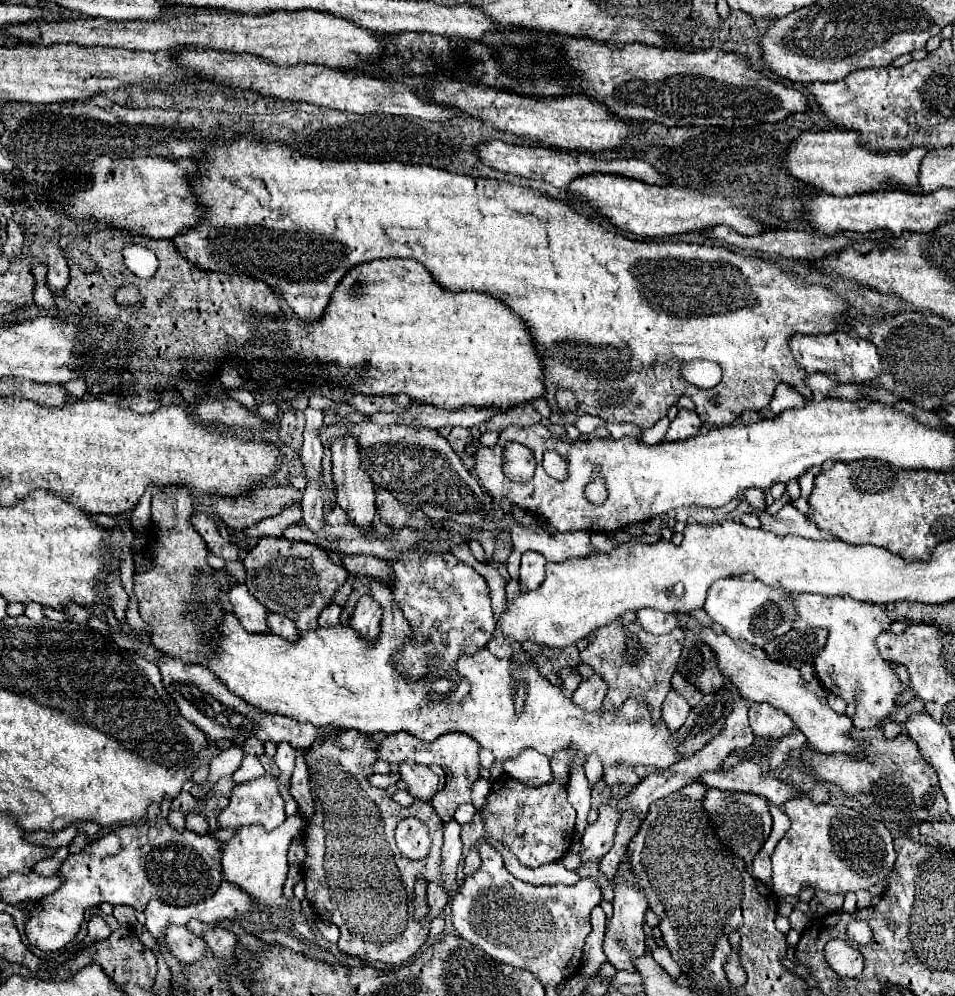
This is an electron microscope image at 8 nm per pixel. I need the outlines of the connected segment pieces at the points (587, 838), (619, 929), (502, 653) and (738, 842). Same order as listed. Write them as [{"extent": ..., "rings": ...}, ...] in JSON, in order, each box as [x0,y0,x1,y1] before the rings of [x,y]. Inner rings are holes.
[{"extent":[581,805,619,861],"rings":[[[611,805],[599,807],[599,819],[589,825],[581,837],[581,861],[599,861],[609,849],[613,847],[613,837],[615,837],[615,827],[619,819],[619,809]]]},{"extent":[603,861,649,971],"rings":[[[627,861],[621,863],[619,875],[615,877],[615,901],[613,901],[615,913],[613,917],[607,919],[605,927],[605,941],[603,941],[603,951],[607,955],[607,961],[615,965],[619,971],[635,971],[633,959],[645,955],[645,933],[643,933],[643,923],[645,923],[645,911],[649,909],[645,893],[639,889]]]},{"extent":[487,629,513,657],"rings":[[[497,629],[495,635],[491,637],[491,641],[487,643],[487,649],[495,655],[495,657],[511,657],[513,655],[513,645],[509,645],[509,641],[505,641],[501,637],[501,631]]]},{"extent":[705,789,771,865],"rings":[[[707,789],[705,793],[705,811],[709,813],[709,821],[715,825],[715,833],[719,833],[719,841],[729,845],[729,851],[733,851],[737,857],[741,857],[747,865],[753,863],[753,857],[763,847],[771,833],[771,813],[769,803],[765,797],[757,797],[751,793],[729,793],[729,791],[717,791]]]}]

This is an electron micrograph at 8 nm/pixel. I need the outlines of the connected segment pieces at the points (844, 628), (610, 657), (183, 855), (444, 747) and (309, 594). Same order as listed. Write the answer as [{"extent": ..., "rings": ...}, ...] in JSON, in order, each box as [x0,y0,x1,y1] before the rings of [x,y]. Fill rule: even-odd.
[{"extent":[791,593,903,729],"rings":[[[791,593],[797,609],[797,619],[793,623],[795,631],[823,627],[829,631],[825,649],[815,659],[815,673],[819,681],[847,703],[855,703],[853,725],[855,729],[879,727],[897,709],[895,701],[903,693],[903,683],[897,677],[895,663],[879,657],[875,639],[881,631],[889,629],[893,619],[885,613],[881,605],[869,605],[855,601],[847,595],[825,597],[825,595],[799,595]]]},{"extent":[581,619,685,719],"rings":[[[617,619],[611,625],[595,629],[595,639],[585,651],[581,651],[581,661],[591,665],[595,673],[607,683],[603,709],[613,711],[621,707],[623,701],[637,697],[649,705],[651,717],[659,719],[661,703],[671,691],[671,677],[677,669],[683,641],[685,641],[685,633],[679,627],[669,634],[657,636],[643,631],[639,623],[631,623],[625,627]]]},{"extent":[25,815,221,953],"rings":[[[159,815],[155,827],[149,827],[147,821],[143,821],[139,825],[125,825],[125,827],[113,829],[105,837],[91,841],[81,853],[69,855],[61,863],[61,869],[57,873],[65,877],[65,885],[61,885],[57,893],[51,893],[49,897],[39,899],[37,907],[27,913],[27,921],[25,921],[25,935],[29,943],[43,953],[57,951],[67,943],[71,943],[73,937],[77,935],[77,929],[81,927],[85,909],[93,905],[101,905],[101,903],[131,905],[133,909],[143,911],[149,899],[163,899],[165,903],[171,903],[171,905],[189,905],[211,897],[217,891],[217,885],[221,883],[221,841],[217,841],[211,835],[197,835],[189,829],[175,831],[167,823],[167,819]],[[165,869],[167,871],[171,869],[169,879],[161,875]]]},{"extent":[381,732,479,823],"rings":[[[399,732],[387,735],[381,743],[381,759],[389,763],[401,763],[404,760],[414,760],[421,765],[439,765],[445,771],[445,787],[433,797],[431,805],[443,819],[443,823],[449,823],[453,819],[453,813],[459,805],[471,803],[471,785],[479,779],[479,745],[473,741],[473,737],[465,737],[463,733],[445,733],[445,737],[437,737],[433,743],[424,743],[416,737],[409,737],[408,733]]]},{"extent":[243,537,347,631],"rings":[[[261,537],[257,541],[257,545],[253,547],[253,551],[243,559],[243,565],[247,569],[245,585],[249,587],[249,593],[261,605],[265,605],[267,611],[281,613],[281,615],[293,619],[299,631],[309,631],[309,629],[317,629],[319,627],[317,625],[319,613],[327,605],[331,605],[335,591],[347,579],[345,567],[329,561],[329,557],[325,557],[325,549],[319,549],[317,545],[309,545],[309,543],[303,543],[303,541],[287,541],[285,537]]]}]

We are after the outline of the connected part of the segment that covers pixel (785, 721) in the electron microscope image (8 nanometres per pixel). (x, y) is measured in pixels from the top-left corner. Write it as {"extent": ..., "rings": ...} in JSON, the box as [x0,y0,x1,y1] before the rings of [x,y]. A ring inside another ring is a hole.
{"extent":[749,703,793,741],"rings":[[[751,703],[749,723],[755,737],[773,741],[789,735],[793,729],[793,721],[769,703]]]}

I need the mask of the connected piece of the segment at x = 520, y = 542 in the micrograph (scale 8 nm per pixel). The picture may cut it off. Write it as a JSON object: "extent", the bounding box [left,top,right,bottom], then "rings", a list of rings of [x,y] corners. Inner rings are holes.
{"extent":[507,519,597,580],"rings":[[[511,519],[511,535],[514,550],[508,558],[507,570],[512,579],[519,580],[520,556],[533,549],[541,553],[547,561],[565,561],[571,557],[587,557],[597,553],[589,541],[589,531],[571,531],[571,533],[547,533],[545,529],[521,527]]]}

